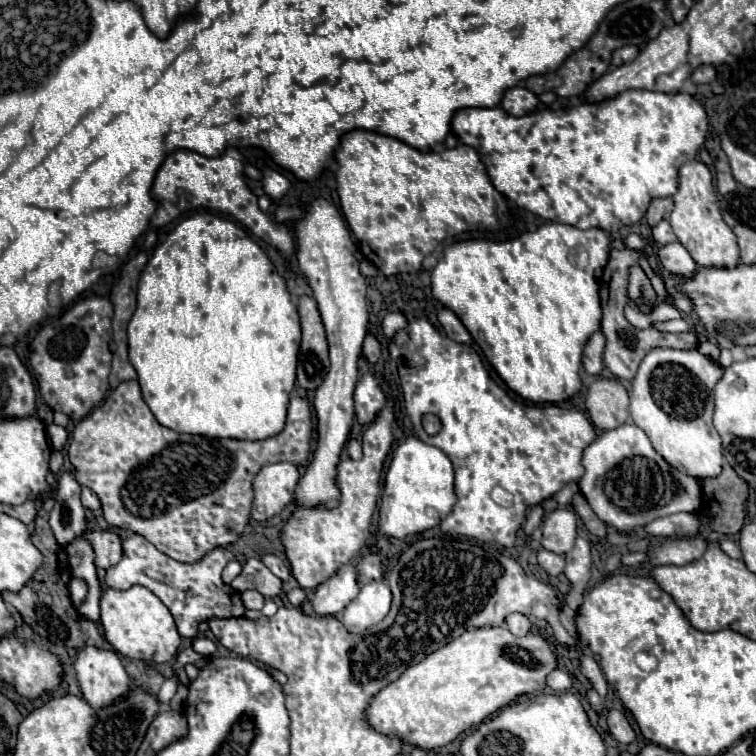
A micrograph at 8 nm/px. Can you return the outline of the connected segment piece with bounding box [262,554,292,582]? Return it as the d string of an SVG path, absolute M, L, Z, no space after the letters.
M266 554L266 556L262 556L262 562L264 562L282 582L288 582L288 580L292 578L292 572L290 572L288 564L286 564L282 558L278 558L278 556L274 556L274 554Z

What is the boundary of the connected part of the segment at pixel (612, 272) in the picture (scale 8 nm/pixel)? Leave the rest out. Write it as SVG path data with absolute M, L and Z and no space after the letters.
M612 250L610 260L604 268L604 284L600 288L600 300L602 300L602 332L606 336L606 350L604 350L604 366L618 378L632 380L638 372L638 366L642 358L652 348L680 348L680 350L692 350L698 346L698 334L696 332L660 332L656 328L648 330L636 330L624 316L624 308L628 306L628 270L638 264L642 258L642 250Z

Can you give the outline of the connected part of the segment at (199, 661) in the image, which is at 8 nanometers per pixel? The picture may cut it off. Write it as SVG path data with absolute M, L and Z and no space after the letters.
M184 648L184 650L180 650L180 654L178 654L178 660L176 660L176 664L174 664L174 670L180 674L180 682L182 684L188 684L190 680L188 680L188 676L184 674L184 664L194 664L196 668L202 668L204 664L206 664L206 658L204 656L200 656L194 648Z

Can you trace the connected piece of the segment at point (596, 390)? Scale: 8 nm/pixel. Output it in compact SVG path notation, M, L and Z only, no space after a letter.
M598 378L588 386L586 408L598 430L612 430L628 422L628 390L612 378Z

